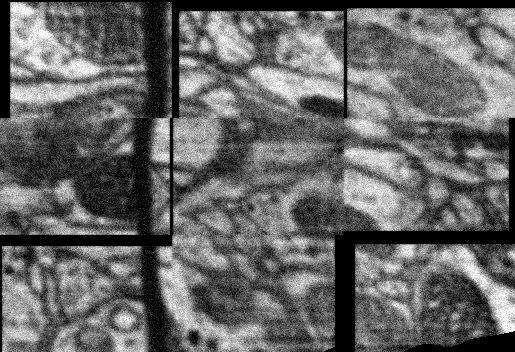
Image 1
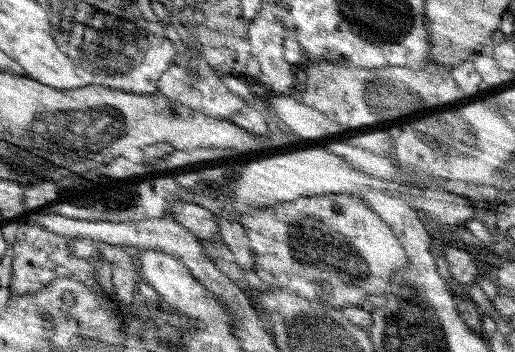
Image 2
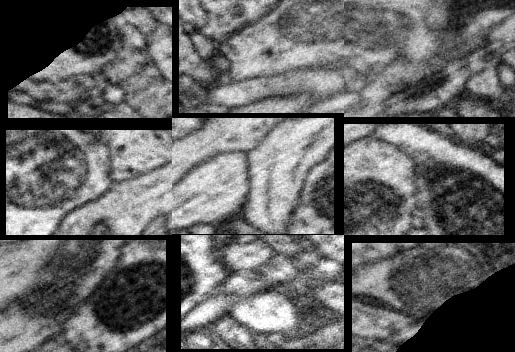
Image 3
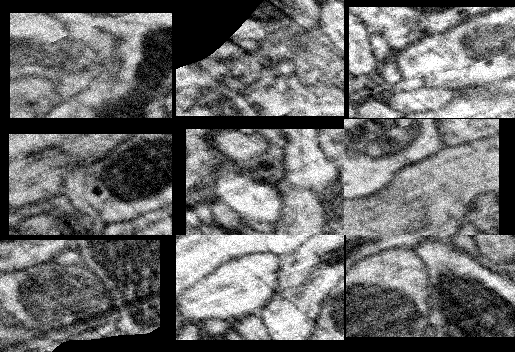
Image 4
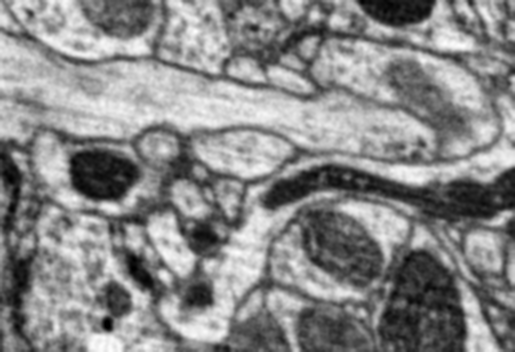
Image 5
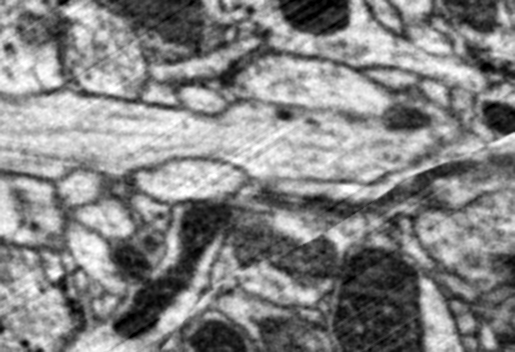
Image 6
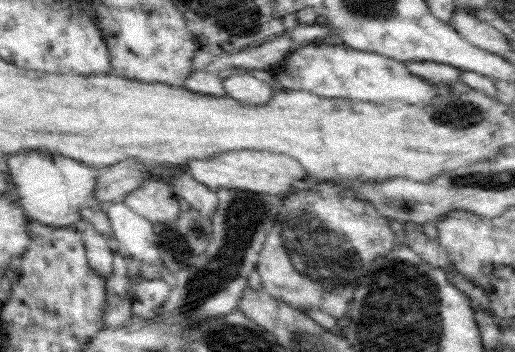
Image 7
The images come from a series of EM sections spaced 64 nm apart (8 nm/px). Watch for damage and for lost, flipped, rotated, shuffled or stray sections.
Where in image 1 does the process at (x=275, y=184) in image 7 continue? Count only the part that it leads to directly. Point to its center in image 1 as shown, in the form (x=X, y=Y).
(x=181, y=136)

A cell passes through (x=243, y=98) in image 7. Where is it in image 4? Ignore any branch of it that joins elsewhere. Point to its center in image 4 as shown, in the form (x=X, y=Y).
(x=422, y=99)

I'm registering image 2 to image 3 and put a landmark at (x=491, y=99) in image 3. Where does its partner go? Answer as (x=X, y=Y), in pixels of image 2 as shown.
(x=482, y=252)

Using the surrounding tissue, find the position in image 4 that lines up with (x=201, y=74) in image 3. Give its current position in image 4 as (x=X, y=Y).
(x=375, y=80)

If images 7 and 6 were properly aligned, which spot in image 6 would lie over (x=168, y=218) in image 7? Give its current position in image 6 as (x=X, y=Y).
(x=120, y=231)

